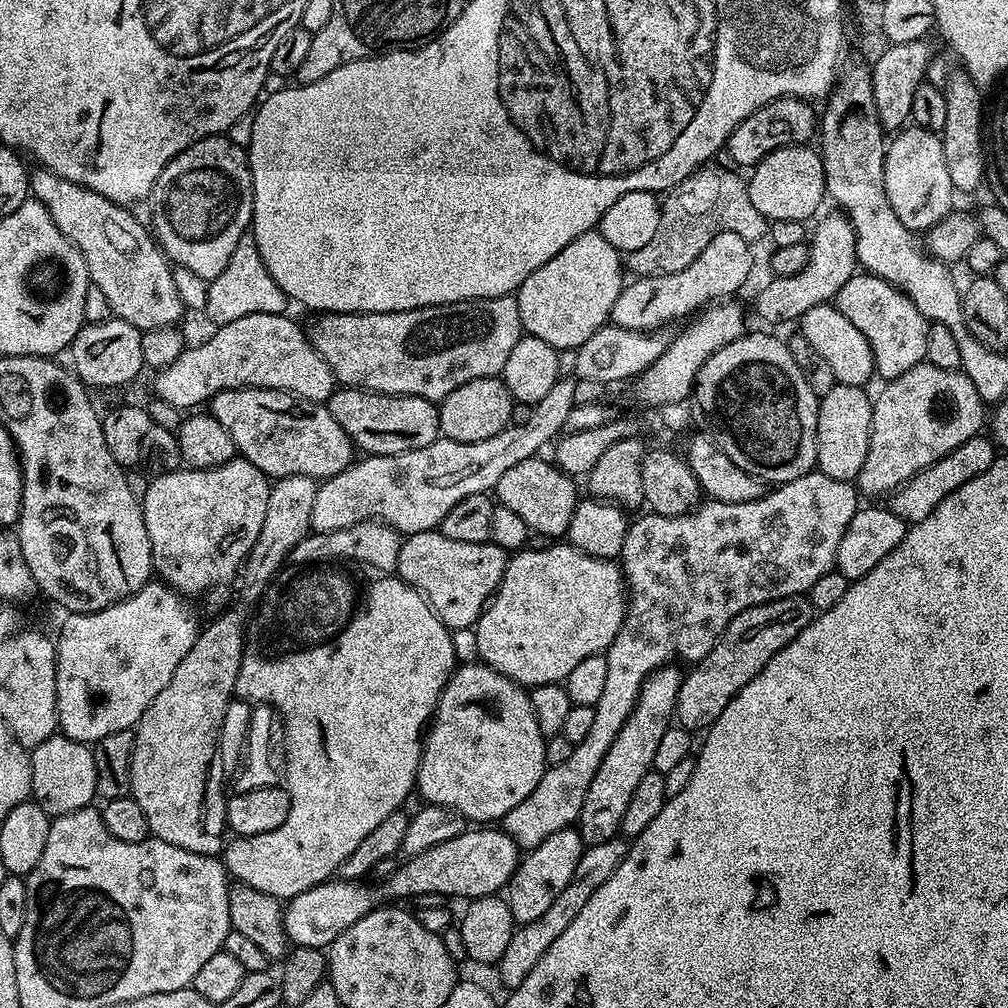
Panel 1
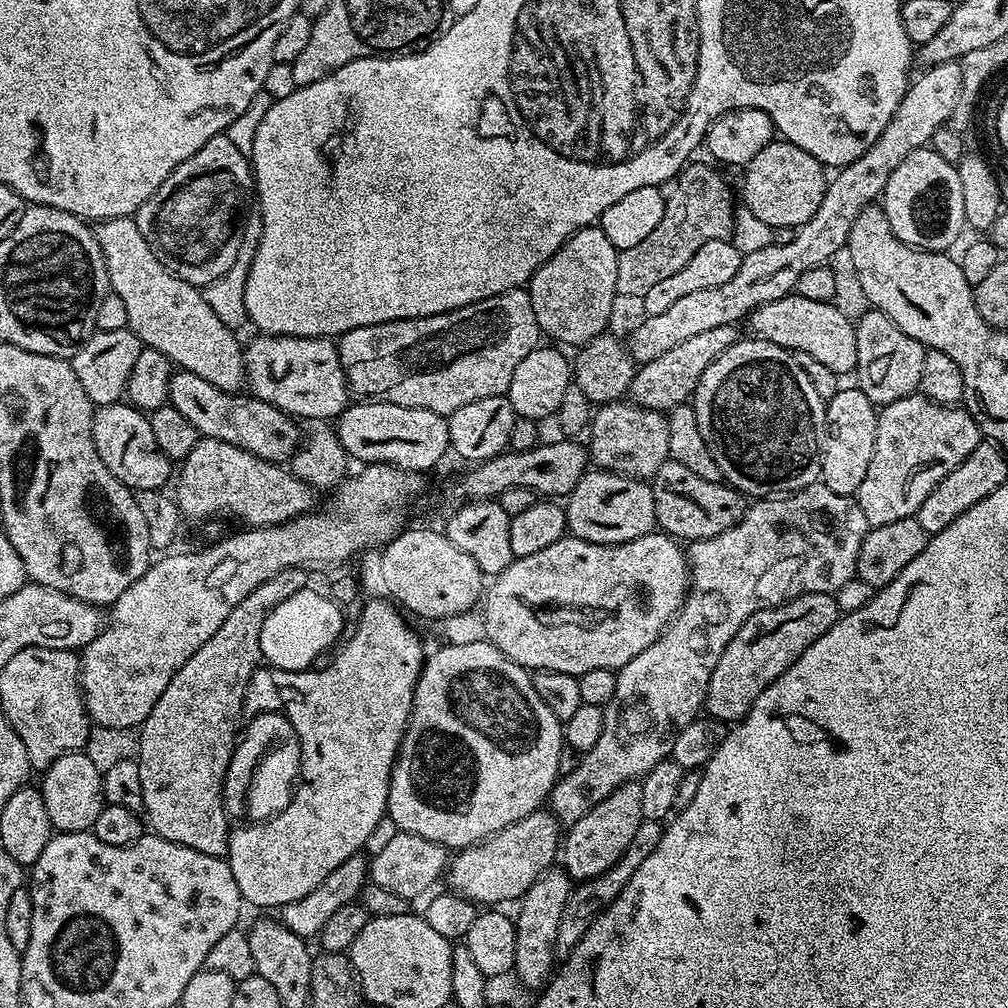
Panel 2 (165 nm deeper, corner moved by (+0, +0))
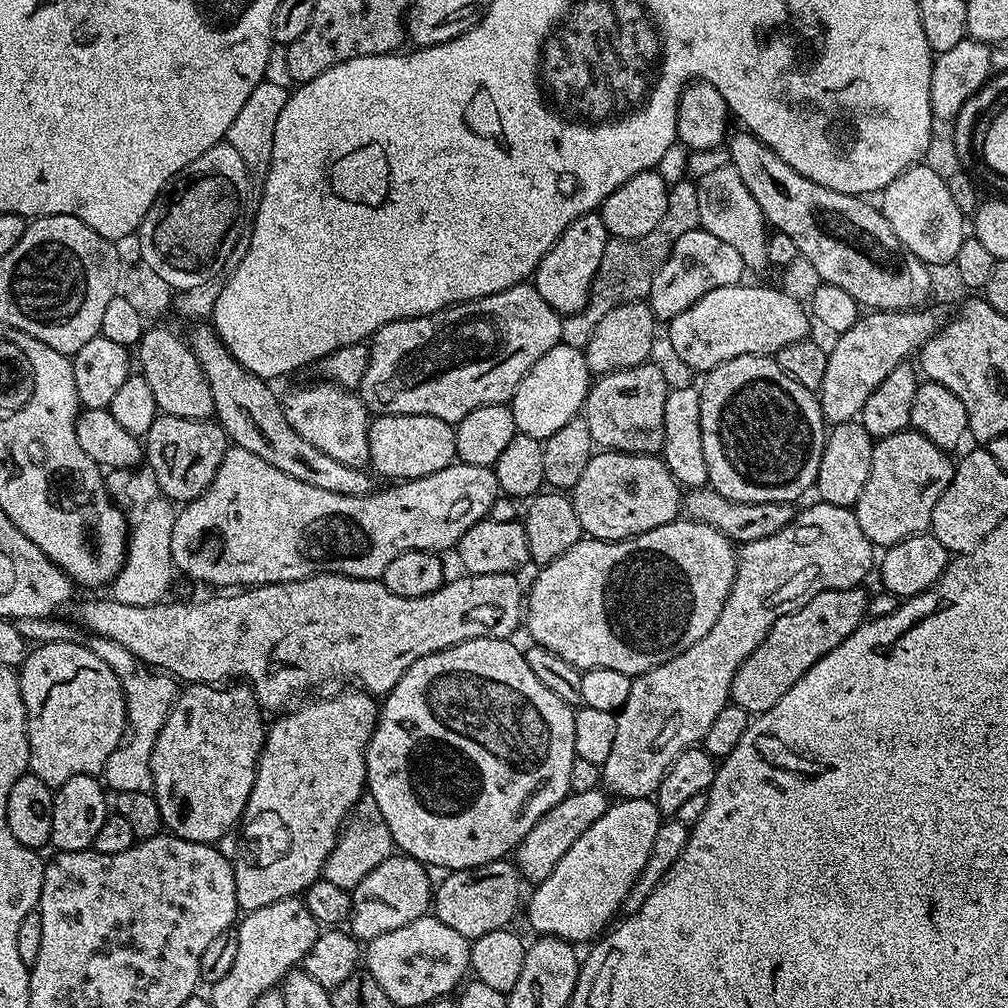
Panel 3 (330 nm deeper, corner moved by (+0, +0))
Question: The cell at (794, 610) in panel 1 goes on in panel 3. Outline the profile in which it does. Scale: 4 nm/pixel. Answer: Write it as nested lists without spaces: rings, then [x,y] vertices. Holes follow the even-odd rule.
[[[863,587],[854,588],[828,588],[819,592],[810,602],[806,602],[798,610],[778,618],[774,626],[762,638],[758,650],[750,654],[738,666],[738,674],[734,674],[732,683],[731,703],[742,706],[750,714],[759,714],[770,710],[818,658],[830,654],[838,642],[846,642],[850,634],[854,634],[856,627],[864,623],[868,616],[867,591]]]

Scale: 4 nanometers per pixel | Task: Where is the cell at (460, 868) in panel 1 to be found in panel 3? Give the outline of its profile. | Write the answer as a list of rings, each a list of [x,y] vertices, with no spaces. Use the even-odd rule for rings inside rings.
[[[600,788],[586,790],[582,794],[569,791],[568,796],[558,802],[558,806],[534,822],[534,830],[530,830],[530,834],[526,834],[524,841],[514,849],[514,863],[519,868],[521,877],[527,883],[529,880],[529,885],[532,886],[550,878],[550,870],[558,866],[562,854],[566,854],[566,850],[570,850],[570,846],[574,846],[574,842],[578,842],[578,838],[582,838],[582,834],[586,834],[586,830],[590,830],[590,826],[594,826],[602,814],[606,814],[609,803],[609,793]]]

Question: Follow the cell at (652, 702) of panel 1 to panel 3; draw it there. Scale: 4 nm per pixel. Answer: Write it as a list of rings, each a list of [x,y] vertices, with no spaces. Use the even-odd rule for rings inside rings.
[[[620,798],[609,803],[606,814],[562,854],[558,866],[550,870],[550,878],[531,889],[532,897],[529,900],[527,897],[526,908],[528,904],[528,924],[533,933],[557,936],[576,946],[583,940],[595,941],[617,919],[630,886],[638,882],[661,823],[655,799]]]

